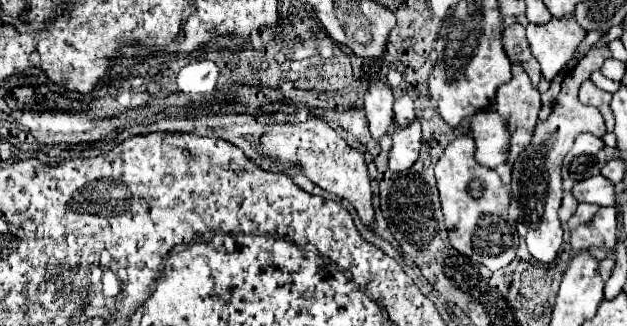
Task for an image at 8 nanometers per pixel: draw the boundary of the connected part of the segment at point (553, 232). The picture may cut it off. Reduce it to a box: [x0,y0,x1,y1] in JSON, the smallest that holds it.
[513,47,611,263]

